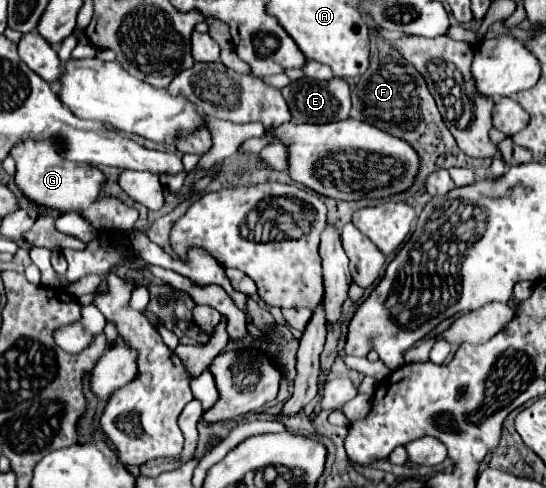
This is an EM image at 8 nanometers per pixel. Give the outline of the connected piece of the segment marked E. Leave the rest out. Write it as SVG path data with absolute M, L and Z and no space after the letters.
M301 77L283 89L291 117L297 123L331 123L349 117L349 85L333 77L329 81Z

